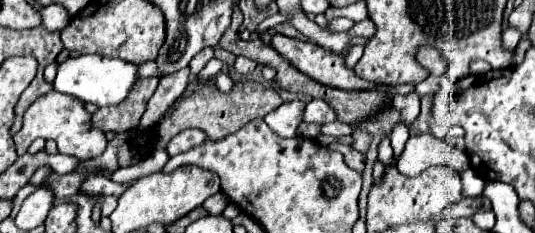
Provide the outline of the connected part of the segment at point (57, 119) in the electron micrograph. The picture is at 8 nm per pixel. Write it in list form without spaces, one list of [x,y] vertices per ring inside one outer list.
[[[48,92],[44,96],[40,96],[24,114],[22,130],[16,134],[18,156],[22,156],[36,138],[44,138],[44,140],[54,140],[58,144],[60,154],[76,156],[80,160],[96,158],[104,152],[104,146],[108,140],[102,130],[90,128],[88,122],[90,122],[90,114],[84,110],[84,102],[80,102],[78,98],[72,98],[68,94]]]

